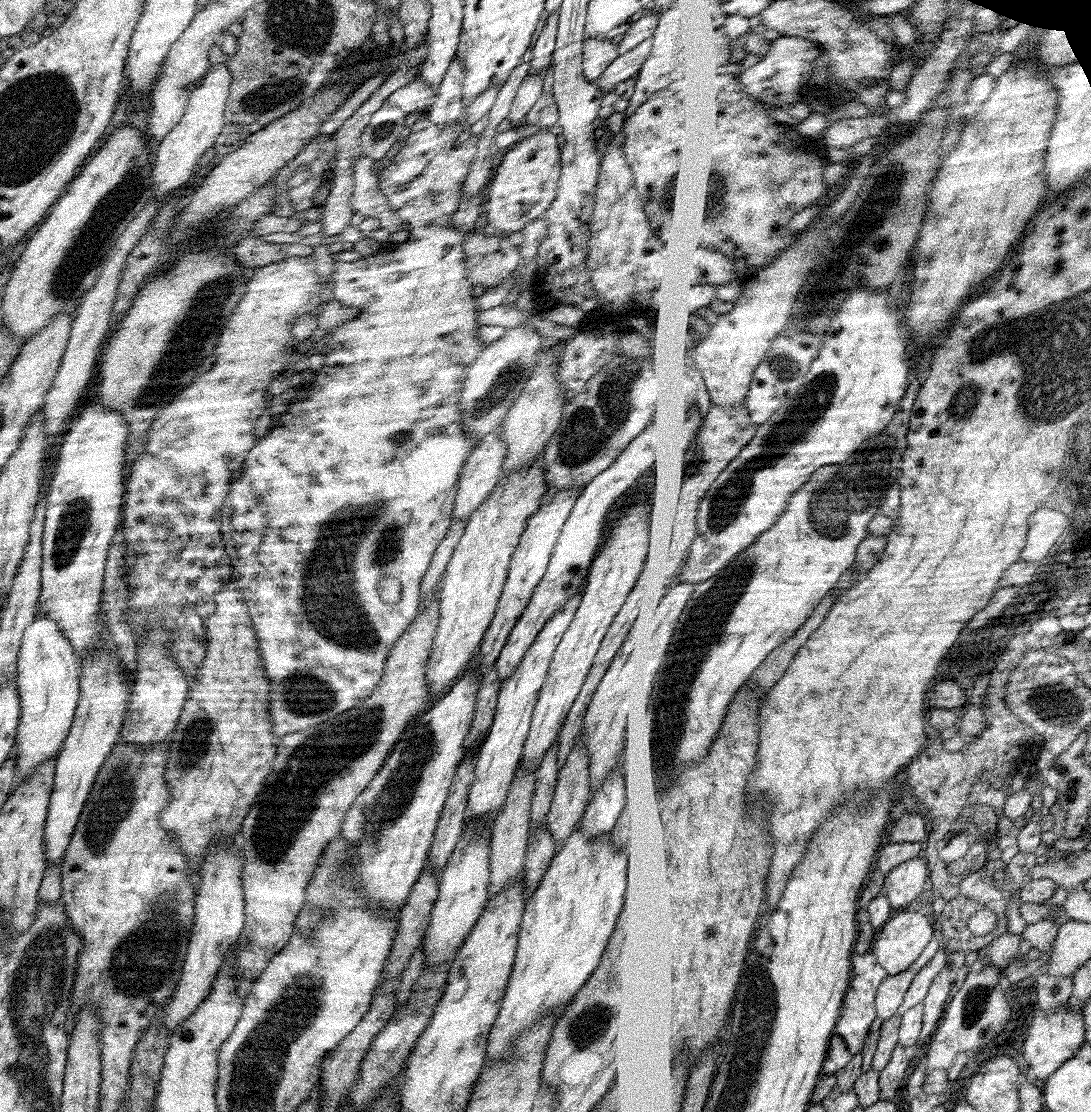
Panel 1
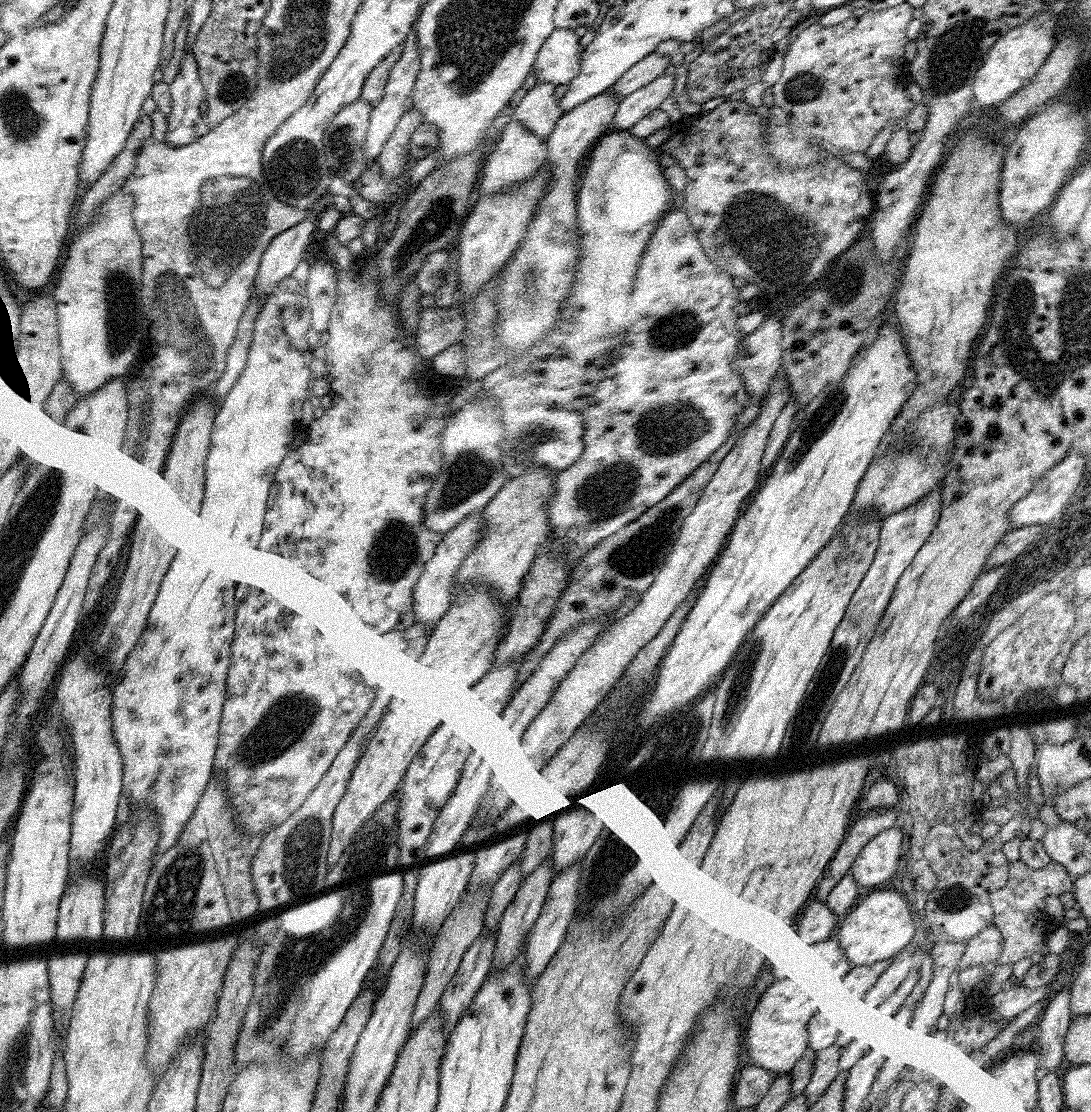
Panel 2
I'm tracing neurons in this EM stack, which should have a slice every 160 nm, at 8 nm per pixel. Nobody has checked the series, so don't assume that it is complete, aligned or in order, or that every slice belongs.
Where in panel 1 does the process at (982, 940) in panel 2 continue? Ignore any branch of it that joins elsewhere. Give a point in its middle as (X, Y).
(1004, 949)

